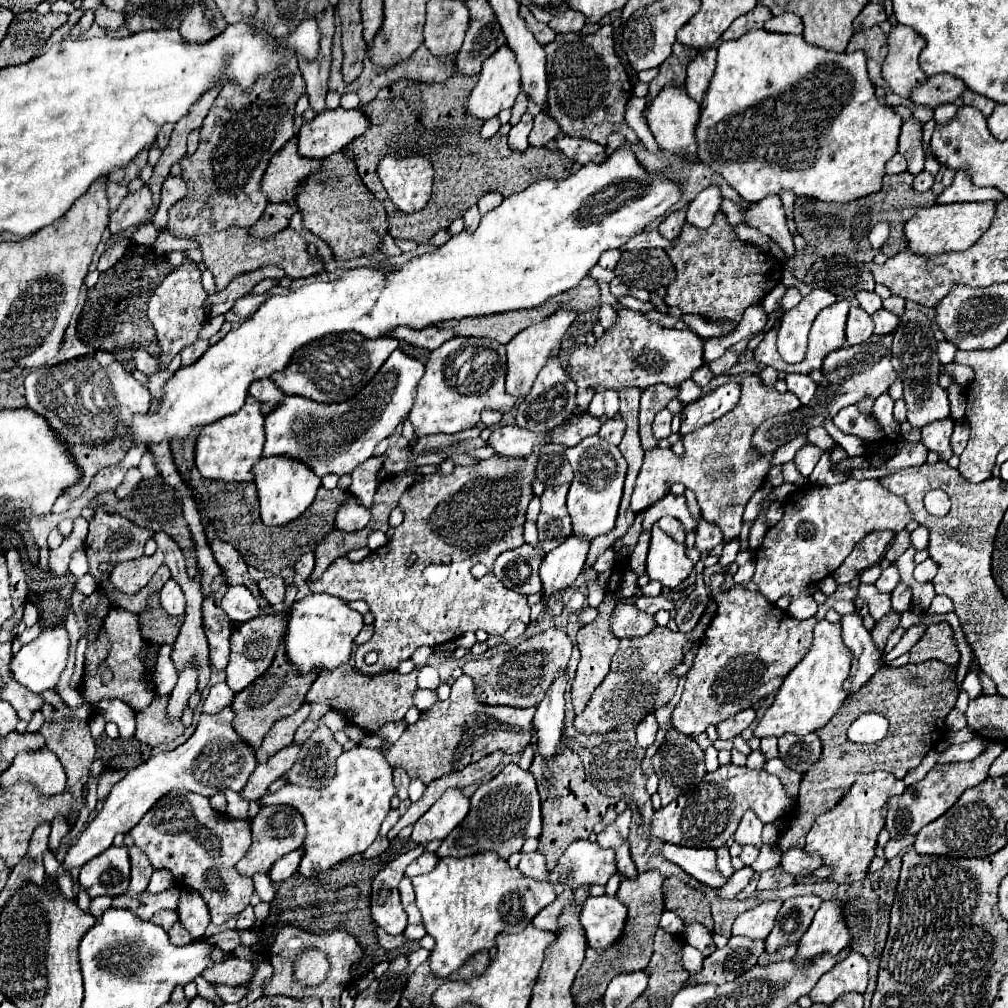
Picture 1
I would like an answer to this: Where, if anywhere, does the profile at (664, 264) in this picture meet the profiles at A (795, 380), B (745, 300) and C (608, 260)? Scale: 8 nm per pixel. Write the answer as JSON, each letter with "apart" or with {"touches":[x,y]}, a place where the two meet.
{"A":"apart","B":{"touches":[666,255]},"C":{"touches":[617,261]}}

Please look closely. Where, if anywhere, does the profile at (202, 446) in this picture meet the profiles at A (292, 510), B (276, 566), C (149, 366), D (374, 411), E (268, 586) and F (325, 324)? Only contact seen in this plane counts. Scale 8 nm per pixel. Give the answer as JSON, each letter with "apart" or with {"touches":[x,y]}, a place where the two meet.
{"A":{"touches":[252,468]},"B":{"touches":[219,479]},"C":"apart","D":{"touches":[265,436]},"E":"apart","F":{"touches":[225,415]}}

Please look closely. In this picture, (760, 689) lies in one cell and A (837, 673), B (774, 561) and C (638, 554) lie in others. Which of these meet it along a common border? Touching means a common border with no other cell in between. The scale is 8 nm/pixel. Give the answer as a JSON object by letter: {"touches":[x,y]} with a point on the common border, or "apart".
{"A":{"touches":[801,659]},"B":{"touches":[798,619]},"C":"apart"}

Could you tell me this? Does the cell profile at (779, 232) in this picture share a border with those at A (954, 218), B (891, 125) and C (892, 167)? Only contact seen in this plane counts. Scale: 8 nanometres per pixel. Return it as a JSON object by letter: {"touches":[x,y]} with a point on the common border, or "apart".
{"A":"apart","B":{"touches":[764,198]},"C":"apart"}

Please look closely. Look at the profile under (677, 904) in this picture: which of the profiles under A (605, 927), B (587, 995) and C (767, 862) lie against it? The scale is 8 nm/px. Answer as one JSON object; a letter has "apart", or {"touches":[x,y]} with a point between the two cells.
{"A":"apart","B":{"touches":[662,894]},"C":"apart"}

